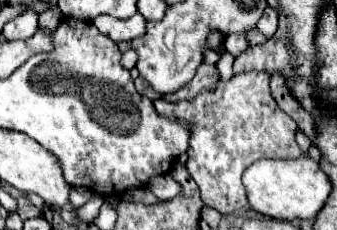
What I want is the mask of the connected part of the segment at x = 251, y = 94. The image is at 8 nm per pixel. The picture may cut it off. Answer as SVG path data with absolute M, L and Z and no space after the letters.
M241 72L231 80L217 80L213 90L197 94L193 100L167 102L155 100L153 106L159 114L169 118L189 118L193 132L187 148L187 170L197 182L203 204L221 214L233 214L247 206L247 196L241 184L243 172L261 158L301 158L303 152L295 142L297 124L287 116L271 96L269 72Z

